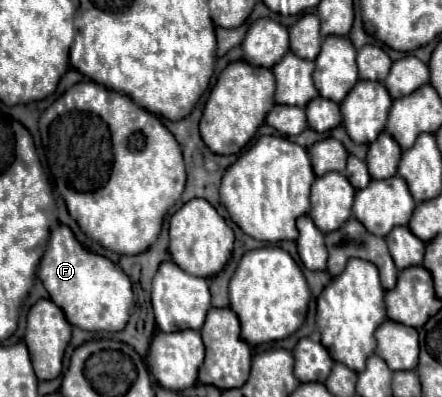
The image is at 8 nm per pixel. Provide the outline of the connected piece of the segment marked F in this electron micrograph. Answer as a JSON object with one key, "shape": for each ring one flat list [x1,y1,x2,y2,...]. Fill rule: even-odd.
{"shape":[[57,225,51,231,47,251,39,265,39,279,51,301,65,313,65,319,85,331,121,331,134,307,131,279,119,265,109,259,89,253,71,233,67,225]]}

